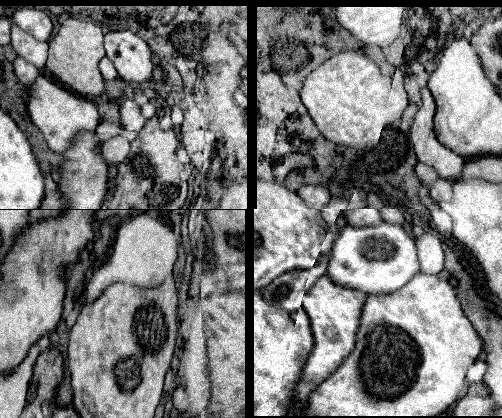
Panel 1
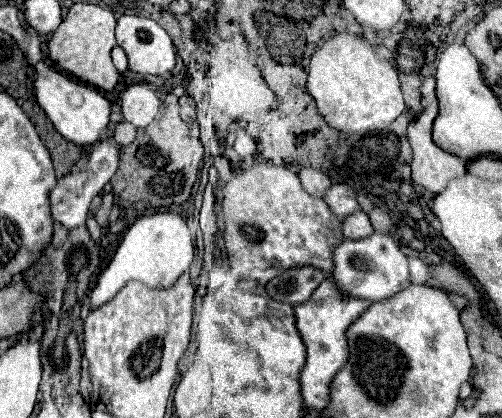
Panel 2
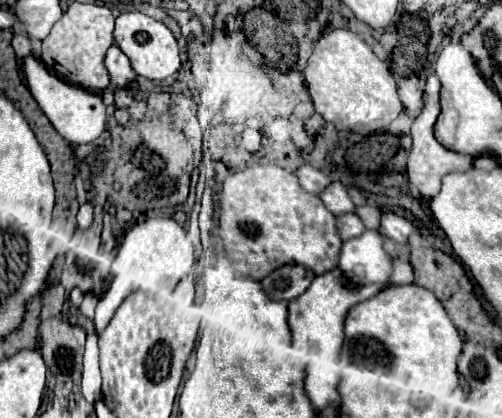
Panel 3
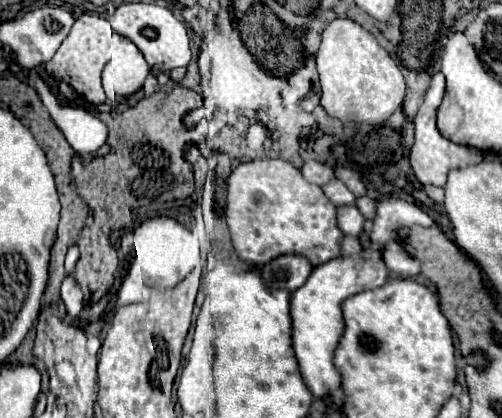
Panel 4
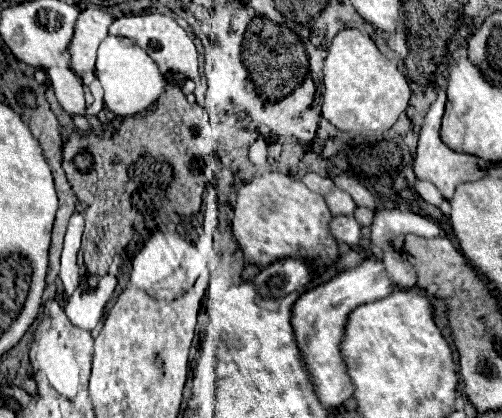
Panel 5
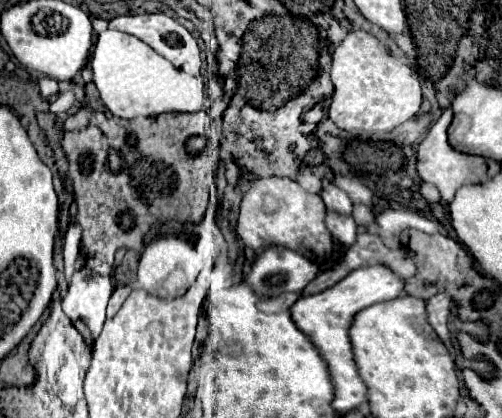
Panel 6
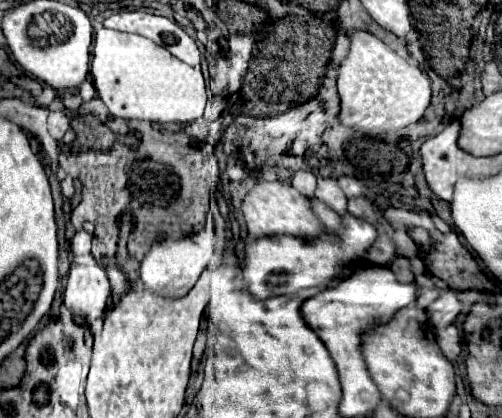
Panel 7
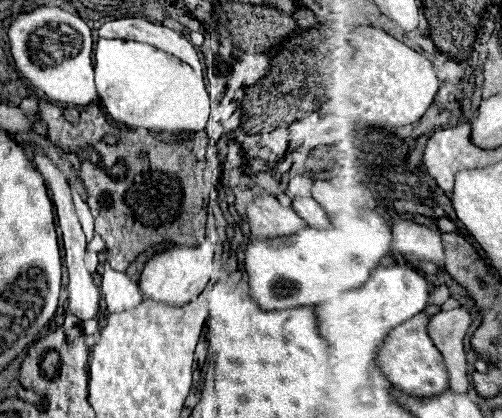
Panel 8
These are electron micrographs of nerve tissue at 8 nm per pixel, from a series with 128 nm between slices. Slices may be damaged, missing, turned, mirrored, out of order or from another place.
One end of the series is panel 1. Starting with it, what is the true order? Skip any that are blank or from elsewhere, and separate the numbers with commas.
1, 2, 3, 4, 5, 6, 7, 8

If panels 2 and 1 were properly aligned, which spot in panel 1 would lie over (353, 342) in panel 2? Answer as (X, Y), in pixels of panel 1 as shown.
(359, 329)

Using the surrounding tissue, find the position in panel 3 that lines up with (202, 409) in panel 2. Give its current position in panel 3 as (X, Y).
(206, 411)

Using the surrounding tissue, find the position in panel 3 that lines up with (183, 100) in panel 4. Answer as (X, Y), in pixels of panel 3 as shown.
(181, 108)

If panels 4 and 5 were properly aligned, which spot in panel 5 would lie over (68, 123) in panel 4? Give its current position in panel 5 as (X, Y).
(66, 113)

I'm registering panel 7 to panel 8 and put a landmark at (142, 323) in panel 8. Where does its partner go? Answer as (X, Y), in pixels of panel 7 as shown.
(142, 317)

